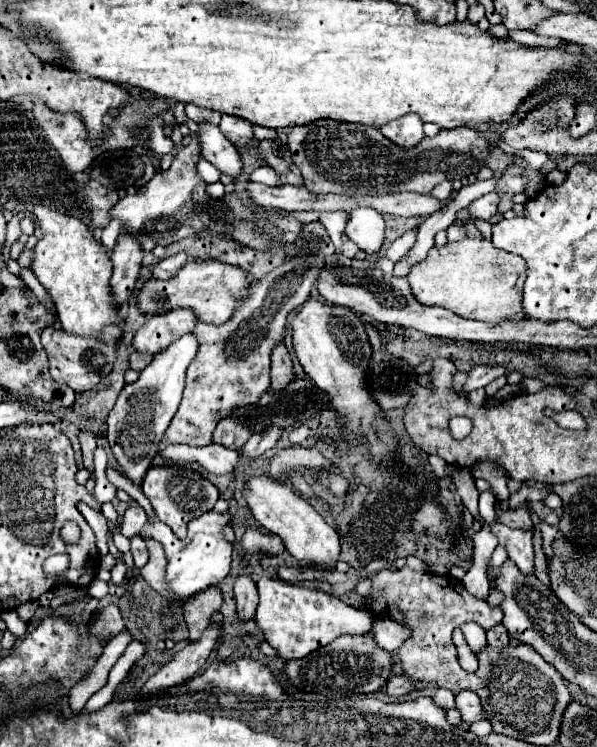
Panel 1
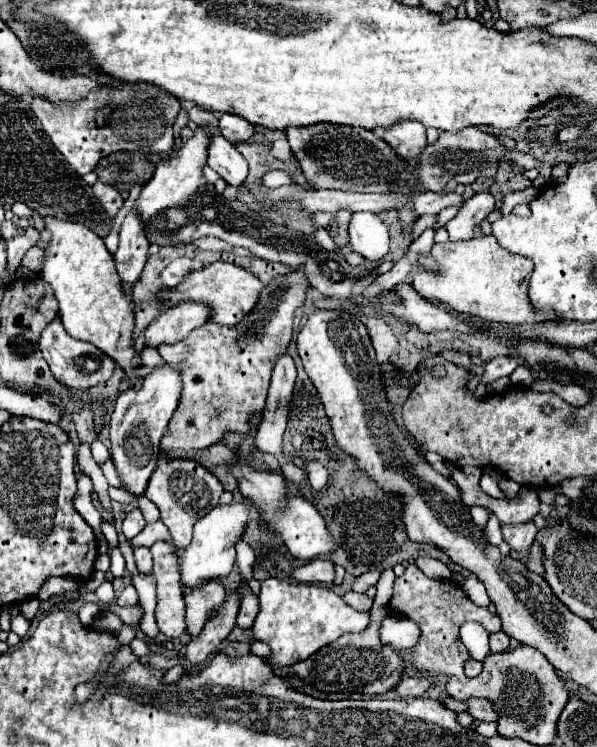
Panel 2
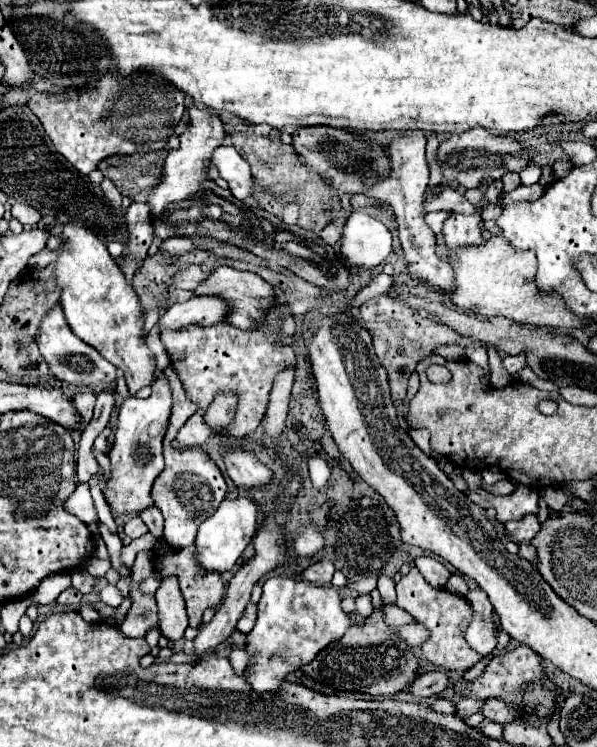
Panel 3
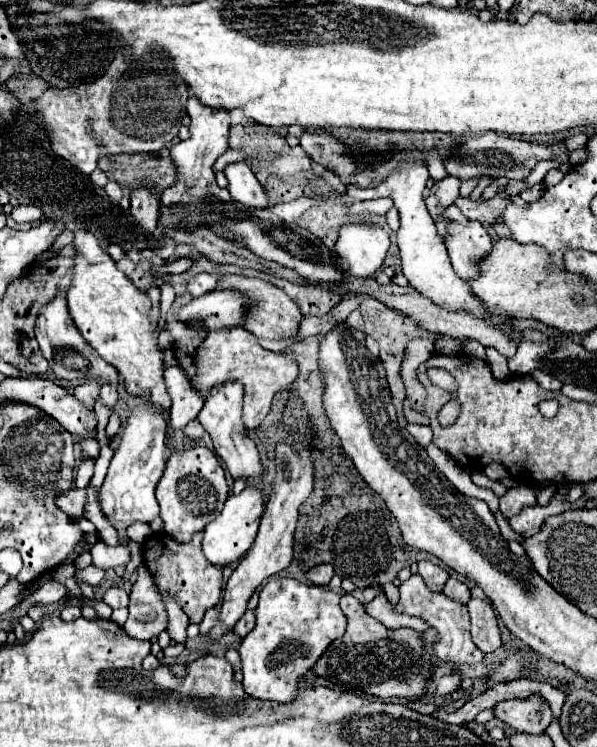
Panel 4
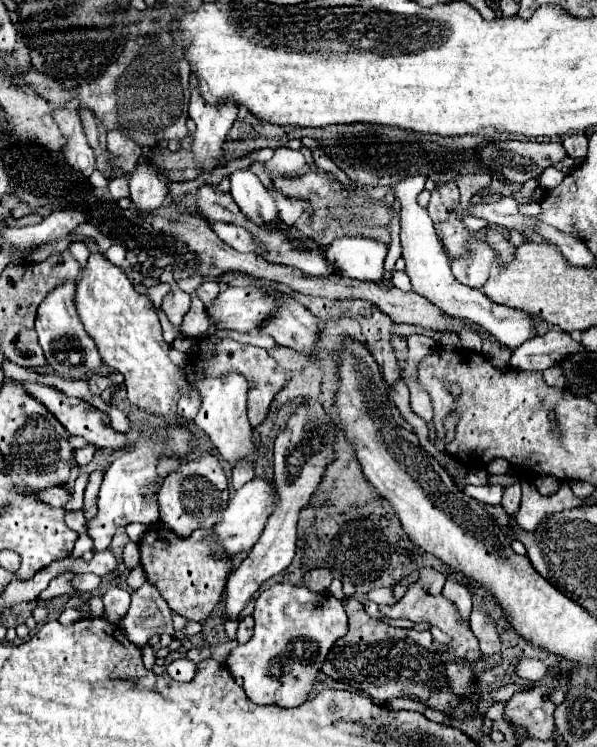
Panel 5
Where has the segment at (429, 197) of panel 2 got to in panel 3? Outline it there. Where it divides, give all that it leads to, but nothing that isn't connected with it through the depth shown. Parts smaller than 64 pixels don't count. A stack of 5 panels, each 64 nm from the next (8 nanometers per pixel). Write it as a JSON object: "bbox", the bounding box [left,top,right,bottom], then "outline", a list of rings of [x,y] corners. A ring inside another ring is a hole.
{"bbox":[424,190,476,214],"outline":[[[444,190],[442,194],[438,196],[432,196],[432,198],[426,198],[424,202],[426,210],[432,212],[432,210],[454,210],[454,212],[460,212],[460,214],[476,214],[476,206],[470,204],[462,194],[458,194],[456,190]]]}

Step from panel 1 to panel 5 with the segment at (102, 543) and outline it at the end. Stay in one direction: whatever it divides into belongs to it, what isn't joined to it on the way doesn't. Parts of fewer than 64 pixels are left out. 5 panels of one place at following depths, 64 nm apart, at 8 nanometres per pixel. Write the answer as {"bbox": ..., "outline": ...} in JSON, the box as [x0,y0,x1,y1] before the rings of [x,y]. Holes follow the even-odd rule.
{"bbox":[22,486,70,508],"outline":[[[60,486],[46,488],[46,490],[40,490],[40,492],[34,492],[34,490],[22,490],[22,494],[36,496],[40,502],[46,502],[46,504],[56,506],[56,508],[62,508],[62,506],[70,500],[70,494],[68,494],[64,488],[60,488]]]}

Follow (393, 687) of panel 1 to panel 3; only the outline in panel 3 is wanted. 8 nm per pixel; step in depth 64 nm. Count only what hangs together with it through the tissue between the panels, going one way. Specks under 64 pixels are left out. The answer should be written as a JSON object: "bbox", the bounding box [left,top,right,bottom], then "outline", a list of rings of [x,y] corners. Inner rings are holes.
{"bbox":[410,670,450,698],"outline":[[[432,670],[432,672],[426,672],[418,678],[416,684],[410,686],[410,694],[414,696],[420,696],[420,698],[432,698],[432,696],[440,696],[442,690],[450,688],[450,676],[444,672],[444,670]]]}

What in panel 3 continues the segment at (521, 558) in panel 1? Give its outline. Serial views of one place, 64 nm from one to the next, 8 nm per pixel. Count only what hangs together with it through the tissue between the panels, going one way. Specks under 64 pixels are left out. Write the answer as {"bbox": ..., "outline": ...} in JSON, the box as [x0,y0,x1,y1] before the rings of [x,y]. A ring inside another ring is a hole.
{"bbox":[506,514,540,542],"outline":[[[528,514],[520,520],[512,520],[506,524],[506,530],[516,538],[516,542],[530,542],[536,532],[540,528],[540,522],[538,522],[538,514]]]}

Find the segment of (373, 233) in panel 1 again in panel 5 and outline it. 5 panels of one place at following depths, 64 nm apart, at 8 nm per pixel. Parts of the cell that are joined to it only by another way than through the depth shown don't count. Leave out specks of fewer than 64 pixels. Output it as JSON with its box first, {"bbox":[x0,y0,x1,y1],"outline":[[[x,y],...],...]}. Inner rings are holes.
{"bbox":[324,238,394,288],"outline":[[[338,238],[326,248],[324,256],[330,264],[330,270],[340,276],[378,282],[386,288],[394,286],[392,280],[384,276],[386,246],[382,242],[368,238]]]}

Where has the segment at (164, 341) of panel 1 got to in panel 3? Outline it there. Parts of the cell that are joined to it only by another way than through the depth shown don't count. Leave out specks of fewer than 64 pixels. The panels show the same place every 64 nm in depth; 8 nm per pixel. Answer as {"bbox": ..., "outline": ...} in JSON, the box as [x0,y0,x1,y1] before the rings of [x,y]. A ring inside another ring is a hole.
{"bbox":[160,296,230,330],"outline":[[[192,296],[188,302],[172,304],[160,316],[160,326],[162,330],[166,328],[178,330],[190,324],[214,326],[224,322],[228,312],[230,312],[230,306],[220,296]]]}

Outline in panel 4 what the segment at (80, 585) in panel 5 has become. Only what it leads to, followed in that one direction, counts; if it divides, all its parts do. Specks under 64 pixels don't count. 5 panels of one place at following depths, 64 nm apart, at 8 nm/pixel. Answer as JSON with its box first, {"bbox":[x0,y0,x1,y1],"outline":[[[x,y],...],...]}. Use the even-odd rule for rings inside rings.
{"bbox":[76,564,104,586],"outline":[[[90,564],[88,568],[78,570],[76,578],[82,580],[82,582],[86,582],[86,584],[90,584],[90,586],[98,586],[102,582],[102,578],[104,578],[104,570],[100,570],[100,568],[96,568],[96,566]]]}

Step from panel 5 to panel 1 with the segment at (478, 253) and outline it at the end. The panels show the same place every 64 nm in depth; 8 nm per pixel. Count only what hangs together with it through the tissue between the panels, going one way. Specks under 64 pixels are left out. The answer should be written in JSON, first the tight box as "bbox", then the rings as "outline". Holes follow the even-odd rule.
{"bbox":[448,194,498,240],"outline":[[[484,194],[480,198],[476,198],[468,210],[470,210],[470,218],[476,218],[476,220],[490,220],[498,210],[498,194]],[[456,220],[454,224],[450,224],[450,228],[448,228],[448,240],[462,240],[462,238],[466,238],[466,222],[462,222],[462,220]]]}

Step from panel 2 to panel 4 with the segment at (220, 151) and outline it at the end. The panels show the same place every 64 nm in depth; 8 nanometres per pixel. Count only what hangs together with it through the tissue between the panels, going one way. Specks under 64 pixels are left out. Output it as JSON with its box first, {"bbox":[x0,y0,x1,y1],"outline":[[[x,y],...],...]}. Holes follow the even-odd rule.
{"bbox":[224,162,268,208],"outline":[[[246,162],[226,166],[224,174],[230,182],[228,190],[236,202],[246,208],[268,208],[268,196]]]}

